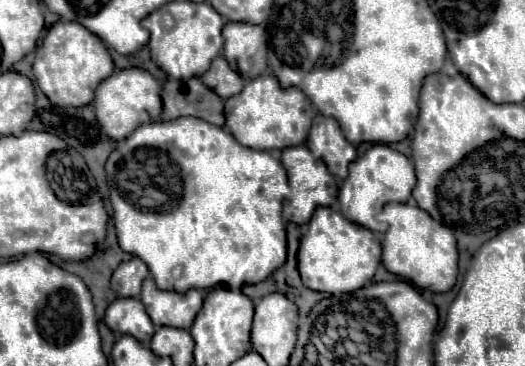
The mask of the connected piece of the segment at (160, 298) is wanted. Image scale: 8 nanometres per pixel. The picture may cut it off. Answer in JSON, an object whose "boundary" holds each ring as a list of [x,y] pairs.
{"boundary":[[[147,277],[141,291],[141,303],[145,303],[145,309],[149,311],[149,317],[153,319],[155,327],[179,327],[189,329],[193,325],[193,319],[203,303],[203,291],[189,289],[187,293],[175,293],[175,291],[161,291],[155,287],[153,279]]]}

